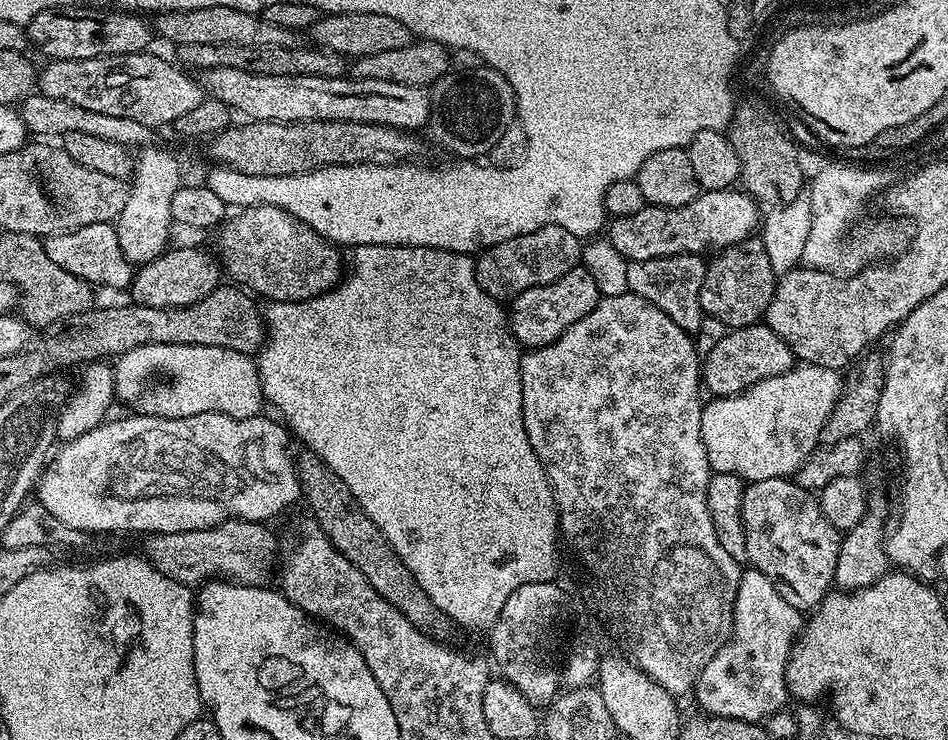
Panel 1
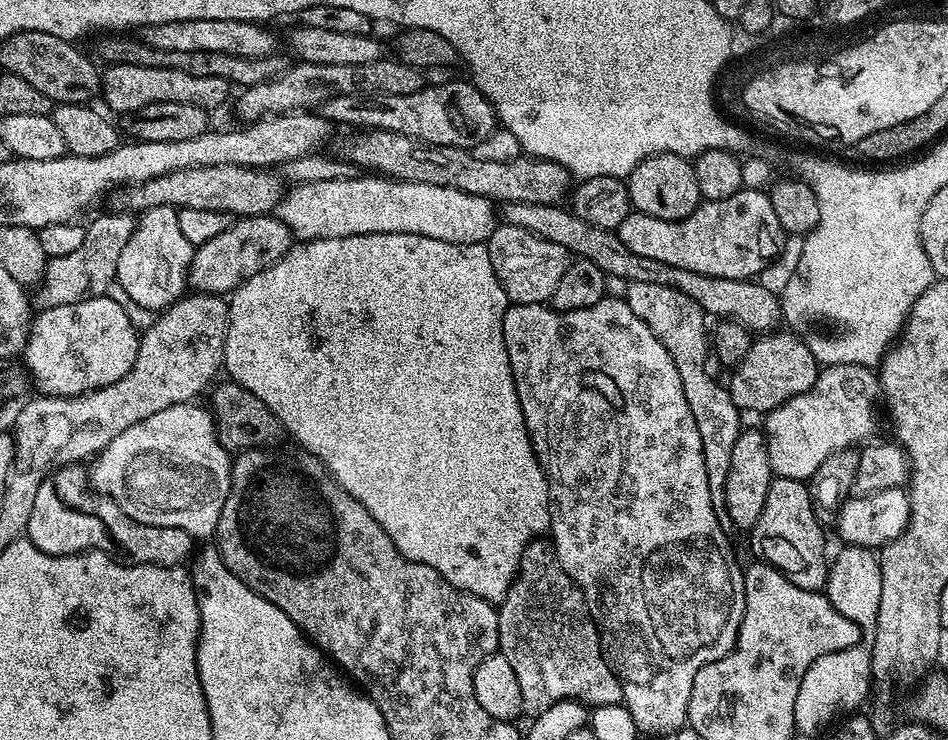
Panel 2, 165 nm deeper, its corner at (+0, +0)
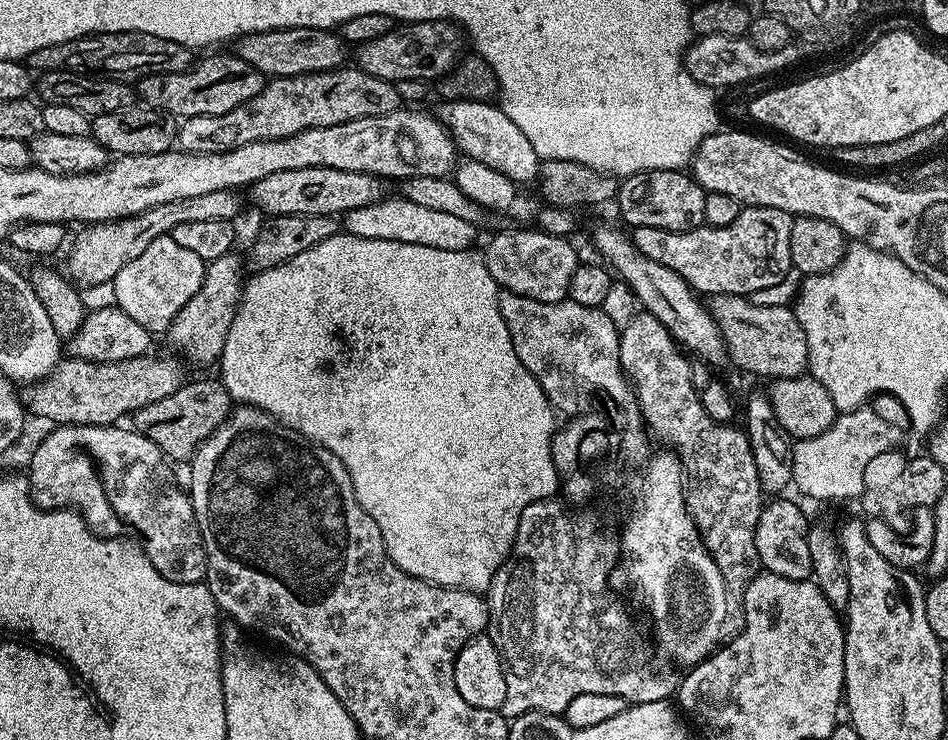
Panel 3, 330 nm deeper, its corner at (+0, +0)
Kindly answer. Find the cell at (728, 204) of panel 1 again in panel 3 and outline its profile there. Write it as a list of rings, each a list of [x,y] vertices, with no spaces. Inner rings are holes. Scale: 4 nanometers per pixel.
[[[770,206],[741,207],[738,218],[730,222],[730,226],[710,228],[701,226],[691,228],[685,232],[674,230],[658,230],[658,226],[642,226],[632,228],[630,235],[634,246],[646,254],[654,262],[674,270],[686,281],[693,292],[704,298],[713,296],[750,296],[756,290],[764,290],[783,281],[783,276],[791,270],[792,255],[790,254],[790,230],[792,229],[793,216],[789,212],[774,210]]]

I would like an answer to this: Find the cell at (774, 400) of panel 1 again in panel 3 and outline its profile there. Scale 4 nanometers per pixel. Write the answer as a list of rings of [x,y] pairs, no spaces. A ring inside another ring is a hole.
[[[871,407],[856,408],[852,412],[842,412],[836,417],[836,421],[830,425],[822,434],[818,434],[814,438],[806,438],[805,440],[797,440],[791,445],[792,450],[792,484],[804,496],[809,496],[812,500],[852,500],[864,495],[864,478],[868,474],[868,469],[873,467],[875,456],[880,456],[883,452],[888,452],[896,444],[896,428],[892,424],[887,424],[882,417],[876,412],[871,412]]]

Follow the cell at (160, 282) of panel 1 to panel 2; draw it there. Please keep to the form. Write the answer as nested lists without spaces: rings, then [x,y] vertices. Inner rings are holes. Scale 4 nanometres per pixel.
[[[279,215],[245,216],[233,219],[230,230],[210,238],[195,249],[188,268],[187,287],[193,293],[224,296],[242,286],[254,274],[278,262],[294,245],[294,237]]]

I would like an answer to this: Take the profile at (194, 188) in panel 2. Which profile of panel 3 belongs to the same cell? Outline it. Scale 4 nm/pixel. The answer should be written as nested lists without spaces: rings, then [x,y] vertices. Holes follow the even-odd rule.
[[[310,166],[302,170],[278,170],[278,174],[269,174],[258,182],[250,185],[250,193],[256,199],[256,204],[264,212],[269,212],[269,217],[277,216],[313,216],[314,214],[326,214],[327,216],[343,217],[350,210],[358,210],[358,206],[370,206],[385,199],[385,181],[379,176],[371,176],[365,172],[354,170],[334,170],[322,166]]]

